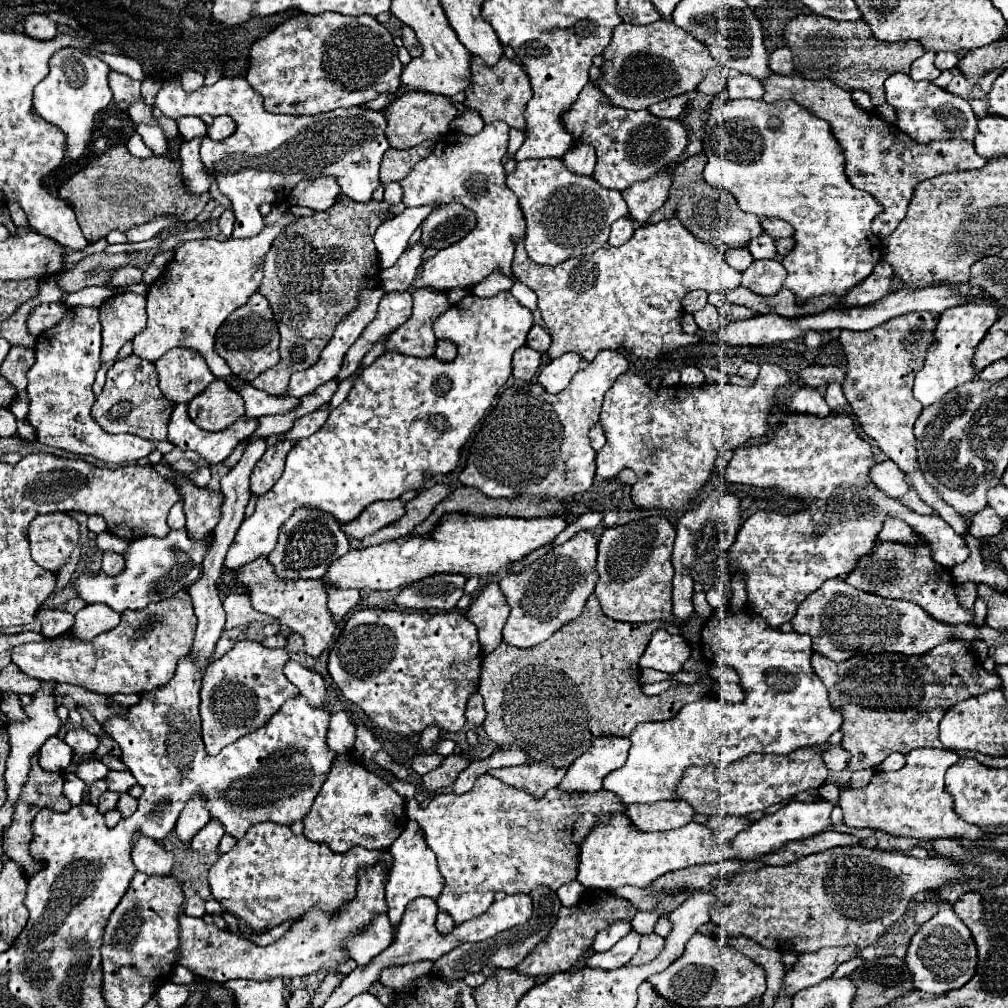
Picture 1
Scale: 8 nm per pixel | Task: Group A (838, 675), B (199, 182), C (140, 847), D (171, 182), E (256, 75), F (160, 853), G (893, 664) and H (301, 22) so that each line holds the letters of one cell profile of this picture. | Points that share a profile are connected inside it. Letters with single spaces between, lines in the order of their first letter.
A G
B
C F
D
E H

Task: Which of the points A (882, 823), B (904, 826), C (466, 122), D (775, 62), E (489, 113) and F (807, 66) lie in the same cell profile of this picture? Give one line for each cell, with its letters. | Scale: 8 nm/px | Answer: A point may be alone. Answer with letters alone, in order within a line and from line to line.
A B
C
D
E
F

